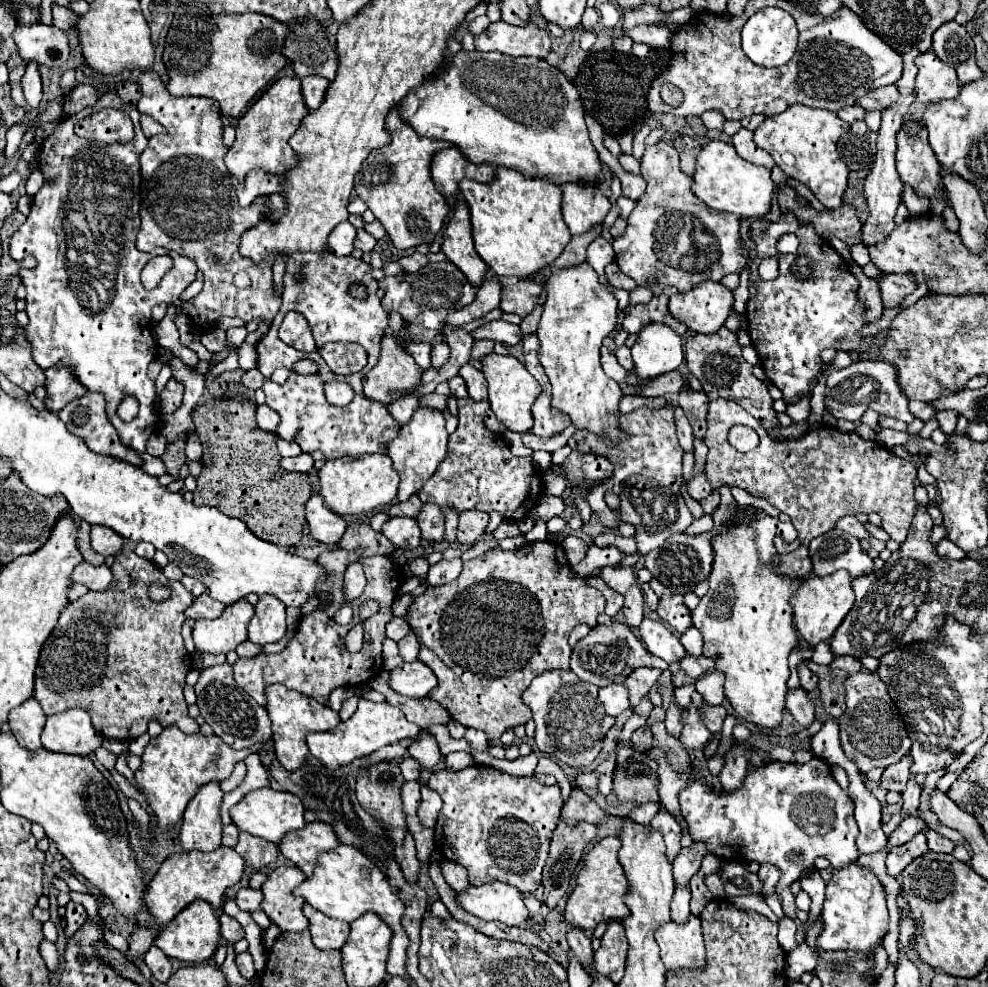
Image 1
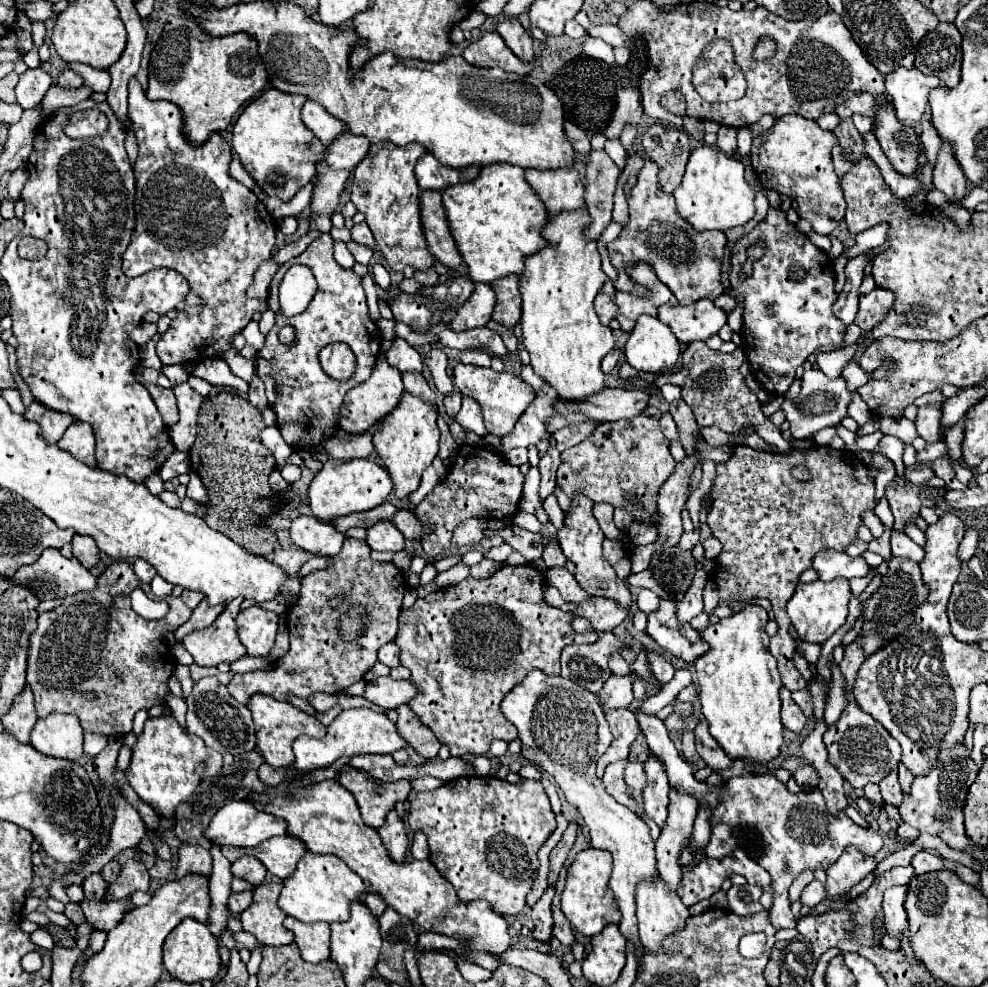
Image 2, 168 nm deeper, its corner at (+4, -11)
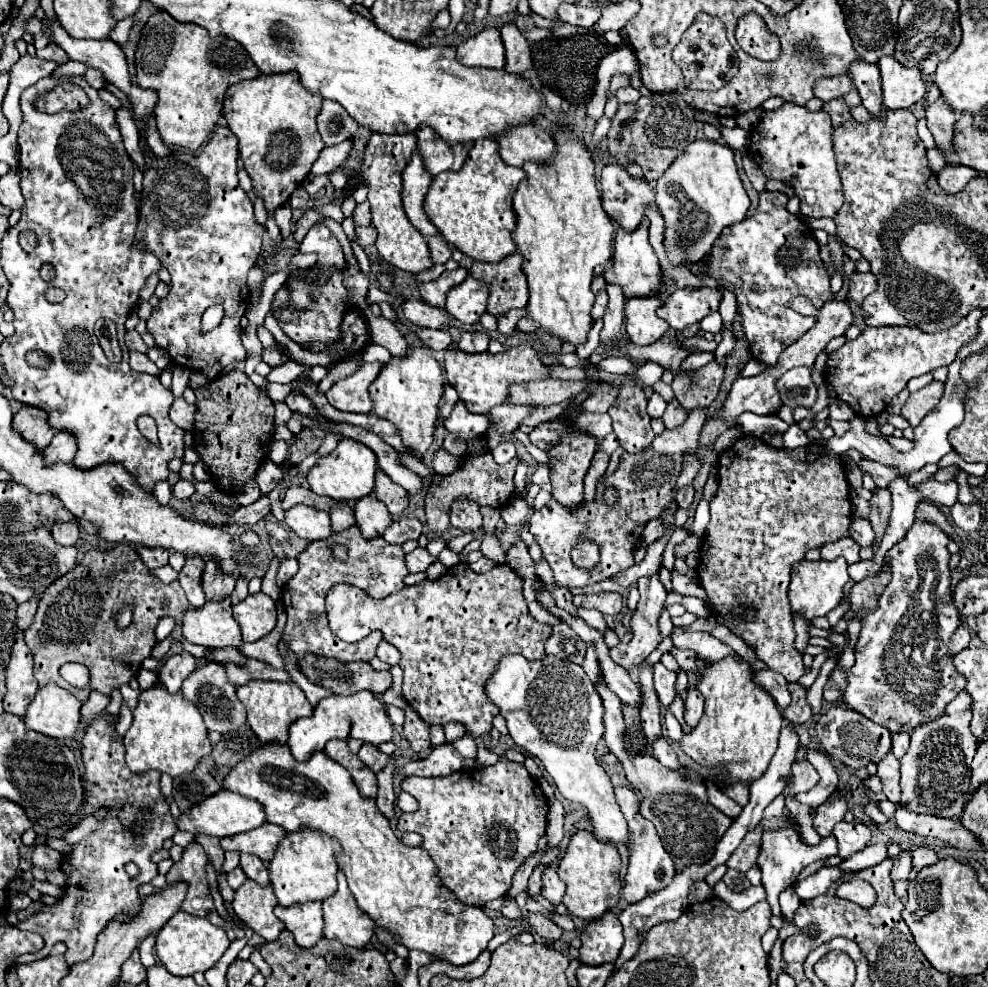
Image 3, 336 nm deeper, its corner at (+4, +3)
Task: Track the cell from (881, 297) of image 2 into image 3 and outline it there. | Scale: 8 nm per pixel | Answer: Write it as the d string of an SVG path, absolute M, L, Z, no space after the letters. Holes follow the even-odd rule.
M852 272L850 274L850 284L848 284L848 294L852 296L854 302L862 304L862 300L872 294L876 290L876 276L874 274L860 274L860 272Z

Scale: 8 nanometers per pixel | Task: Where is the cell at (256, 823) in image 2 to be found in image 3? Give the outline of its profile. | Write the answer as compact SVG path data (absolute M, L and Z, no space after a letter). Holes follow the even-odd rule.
M222 790L222 792L216 792L214 796L208 796L206 800L202 800L202 804L194 804L194 808L190 808L190 812L182 812L176 826L178 826L178 830L186 830L196 836L208 834L208 836L216 836L216 838L226 838L226 836L234 836L234 834L242 834L252 828L258 828L264 822L266 822L264 810L256 800L250 800L236 792Z

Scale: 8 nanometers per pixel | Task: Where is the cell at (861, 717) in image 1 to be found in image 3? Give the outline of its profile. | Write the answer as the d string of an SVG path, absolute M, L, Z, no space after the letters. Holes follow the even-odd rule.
M834 706L826 714L822 714L818 724L816 724L816 734L820 738L824 752L830 758L834 758L834 760L838 760L838 762L842 762L854 770L866 768L866 764L870 764L870 762L878 764L892 748L888 728L878 726L872 720L868 720L866 716L862 716L854 710L848 710L844 706Z

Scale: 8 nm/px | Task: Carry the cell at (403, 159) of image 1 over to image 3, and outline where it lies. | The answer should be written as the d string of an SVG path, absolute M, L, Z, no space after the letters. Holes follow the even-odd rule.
M374 132L366 146L362 178L364 178L364 184L370 188L368 202L372 206L372 224L378 230L376 248L378 248L380 258L384 258L388 264L392 264L404 272L420 274L422 270L430 270L434 264L430 258L426 238L410 224L408 216L404 214L402 200L400 200L402 170L408 164L414 150L416 150L414 134L378 134L378 132Z

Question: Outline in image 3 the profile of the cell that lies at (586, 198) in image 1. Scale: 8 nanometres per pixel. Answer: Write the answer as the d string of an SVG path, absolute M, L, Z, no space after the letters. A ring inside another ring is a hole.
M536 122L510 128L510 132L506 132L506 136L500 136L496 142L500 158L506 164L518 168L522 168L526 160L544 162L554 154L552 136L546 130L542 130Z

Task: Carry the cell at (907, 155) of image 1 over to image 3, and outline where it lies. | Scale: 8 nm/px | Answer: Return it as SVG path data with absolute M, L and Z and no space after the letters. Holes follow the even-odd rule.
M856 60L850 66L848 76L852 78L860 98L862 98L862 106L874 114L880 116L884 114L884 106L882 106L882 88L880 88L880 70L876 64L868 64L864 60Z

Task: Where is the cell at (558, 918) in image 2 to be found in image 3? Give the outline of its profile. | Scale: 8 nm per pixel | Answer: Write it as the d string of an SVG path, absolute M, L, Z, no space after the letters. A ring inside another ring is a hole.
M550 864L542 870L542 896L548 898L554 906L558 906L564 896L564 884L558 878L556 868L558 868L558 864Z

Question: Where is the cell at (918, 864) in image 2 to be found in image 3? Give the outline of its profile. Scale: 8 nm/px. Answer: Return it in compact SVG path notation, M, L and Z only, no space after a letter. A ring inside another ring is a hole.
M920 846L912 852L912 872L920 872L926 866L932 866L938 862L938 854L928 848L928 846Z

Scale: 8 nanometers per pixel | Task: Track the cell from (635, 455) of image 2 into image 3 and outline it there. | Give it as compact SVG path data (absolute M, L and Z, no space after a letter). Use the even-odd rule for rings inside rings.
M624 378L620 394L608 410L618 442L630 454L642 452L654 440L650 416L646 414L646 404L648 400L642 386L634 378Z

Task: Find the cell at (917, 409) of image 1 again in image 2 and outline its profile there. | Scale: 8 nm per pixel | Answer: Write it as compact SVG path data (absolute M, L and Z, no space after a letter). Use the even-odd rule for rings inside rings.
M898 416L898 418L882 418L882 420L880 420L880 430L882 430L884 434L898 436L898 438L904 440L906 444L912 444L914 438L918 436L918 432L914 430L914 422L906 420L904 416Z

